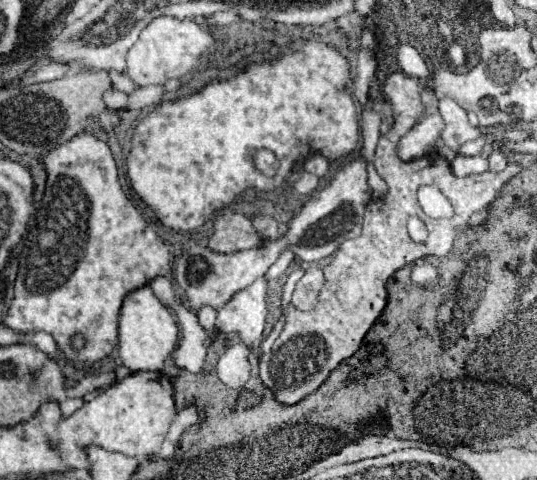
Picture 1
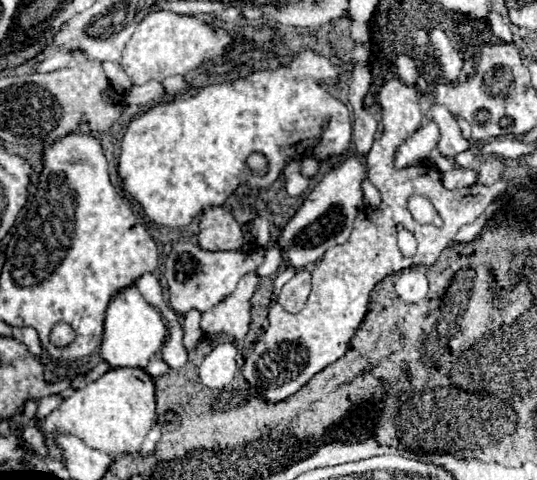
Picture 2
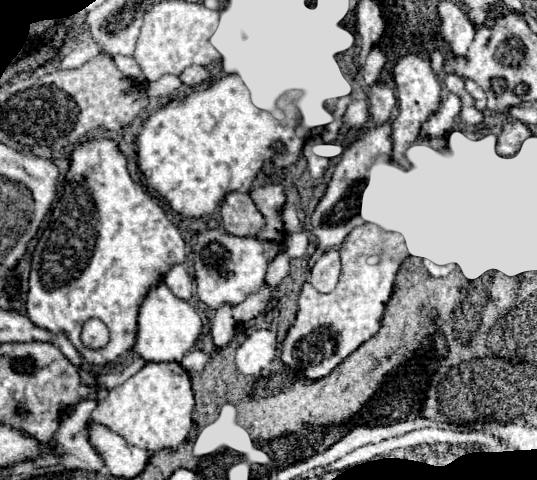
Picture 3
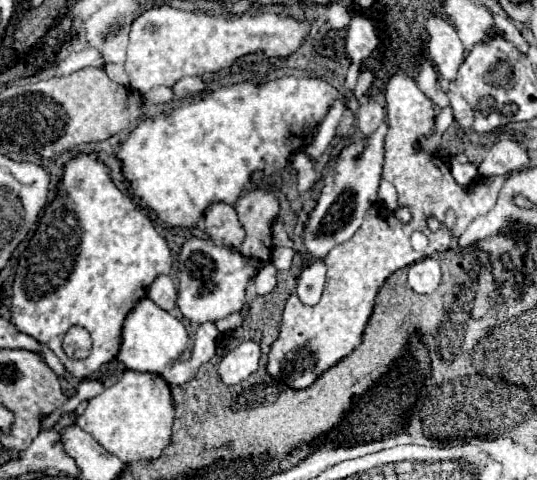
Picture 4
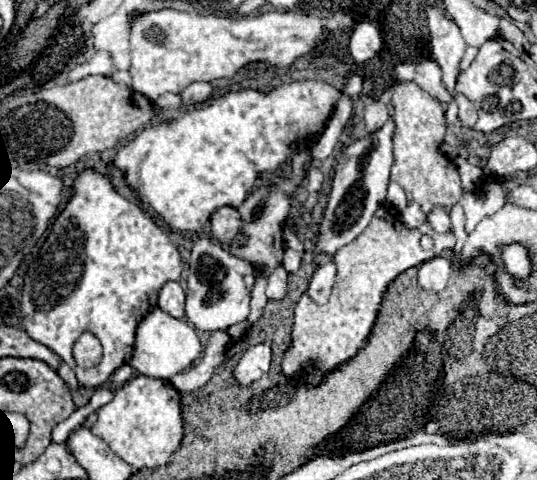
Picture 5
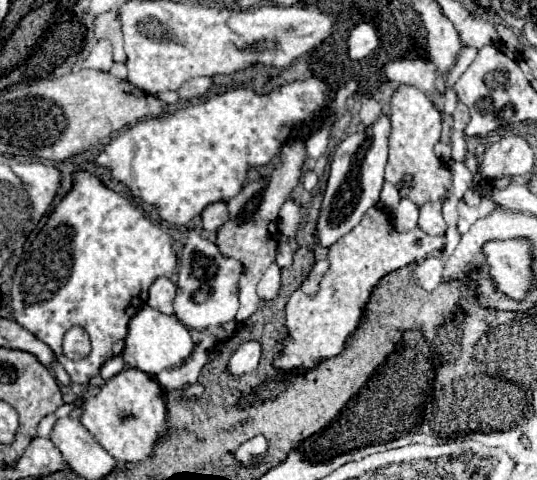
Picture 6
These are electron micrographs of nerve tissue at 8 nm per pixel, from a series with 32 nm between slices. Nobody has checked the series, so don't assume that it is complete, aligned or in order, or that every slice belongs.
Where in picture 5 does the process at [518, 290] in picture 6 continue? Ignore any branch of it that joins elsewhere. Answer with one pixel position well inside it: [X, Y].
[517, 261]

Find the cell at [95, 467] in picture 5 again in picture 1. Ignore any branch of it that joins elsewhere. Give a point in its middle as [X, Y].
[110, 471]

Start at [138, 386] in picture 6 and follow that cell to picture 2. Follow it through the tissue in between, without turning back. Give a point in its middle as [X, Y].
[114, 415]

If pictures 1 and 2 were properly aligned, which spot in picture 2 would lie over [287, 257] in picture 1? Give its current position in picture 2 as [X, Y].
[275, 260]

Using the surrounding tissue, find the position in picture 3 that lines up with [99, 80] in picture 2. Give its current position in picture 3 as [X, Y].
[113, 76]

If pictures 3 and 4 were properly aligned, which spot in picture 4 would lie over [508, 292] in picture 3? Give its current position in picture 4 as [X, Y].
[492, 311]

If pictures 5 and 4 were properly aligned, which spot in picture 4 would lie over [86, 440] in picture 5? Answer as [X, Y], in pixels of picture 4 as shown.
[73, 432]

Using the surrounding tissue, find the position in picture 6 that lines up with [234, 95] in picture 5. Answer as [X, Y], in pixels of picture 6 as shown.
[229, 91]

